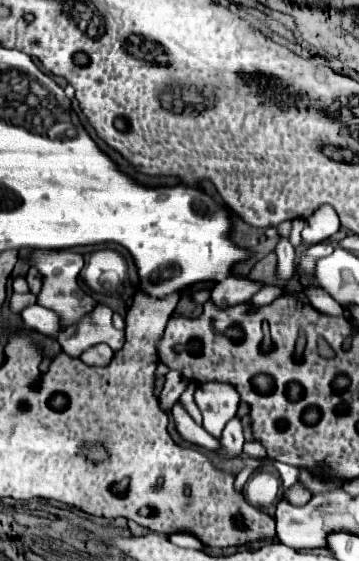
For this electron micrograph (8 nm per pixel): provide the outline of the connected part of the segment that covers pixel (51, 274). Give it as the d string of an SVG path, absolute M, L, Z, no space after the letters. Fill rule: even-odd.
M33 250L27 256L27 264L31 268L37 268L37 272L41 274L43 286L41 286L41 294L39 294L39 304L57 312L63 326L77 322L79 318L83 318L85 314L89 314L97 306L95 298L85 294L77 284L77 276L83 270L83 256L81 254L67 252L67 250Z

